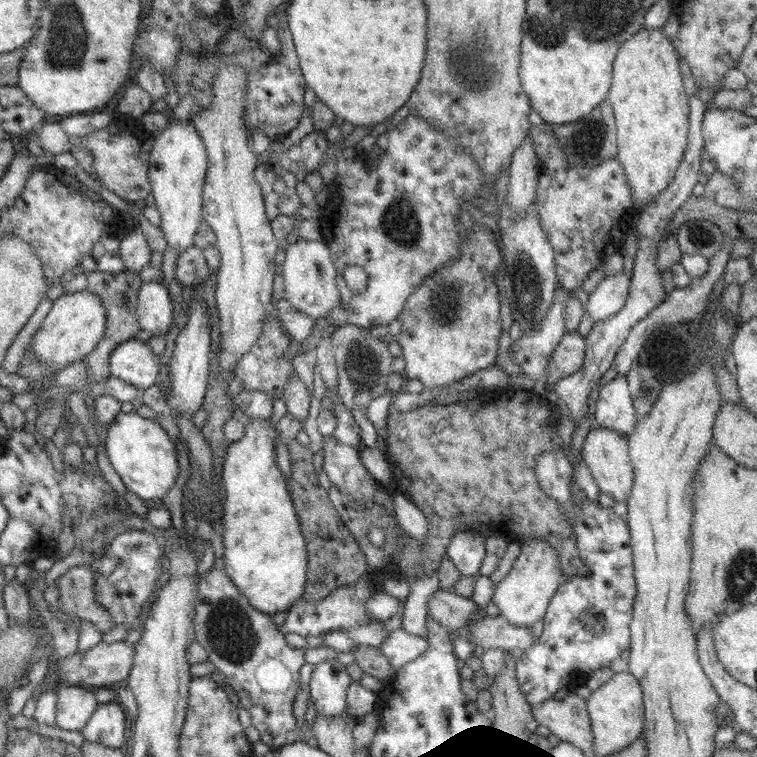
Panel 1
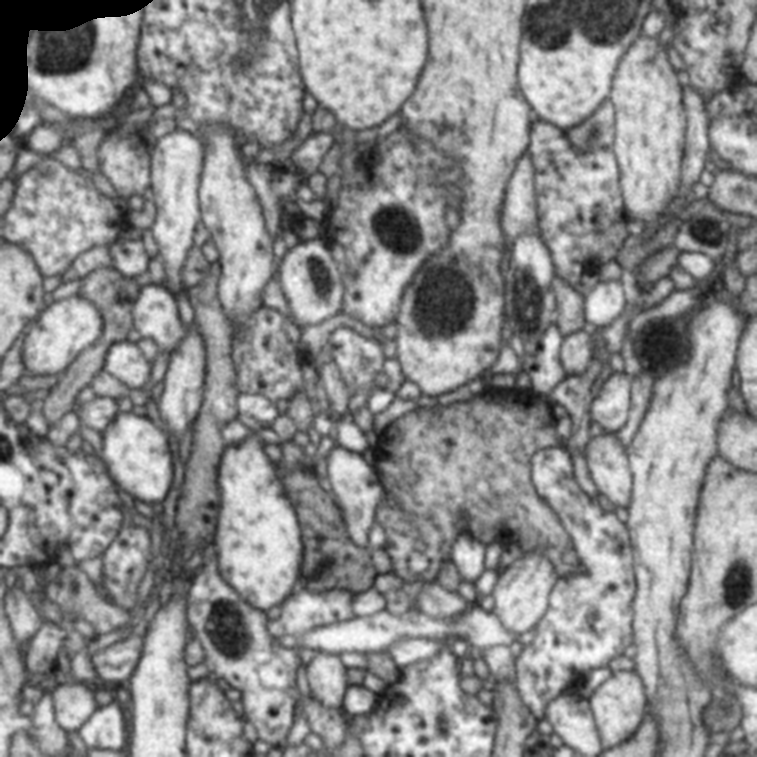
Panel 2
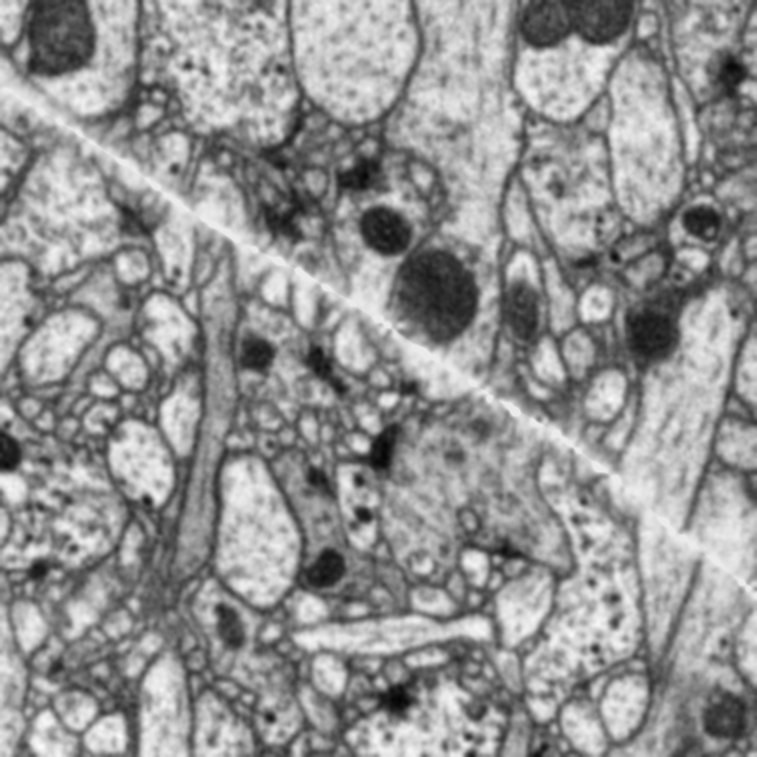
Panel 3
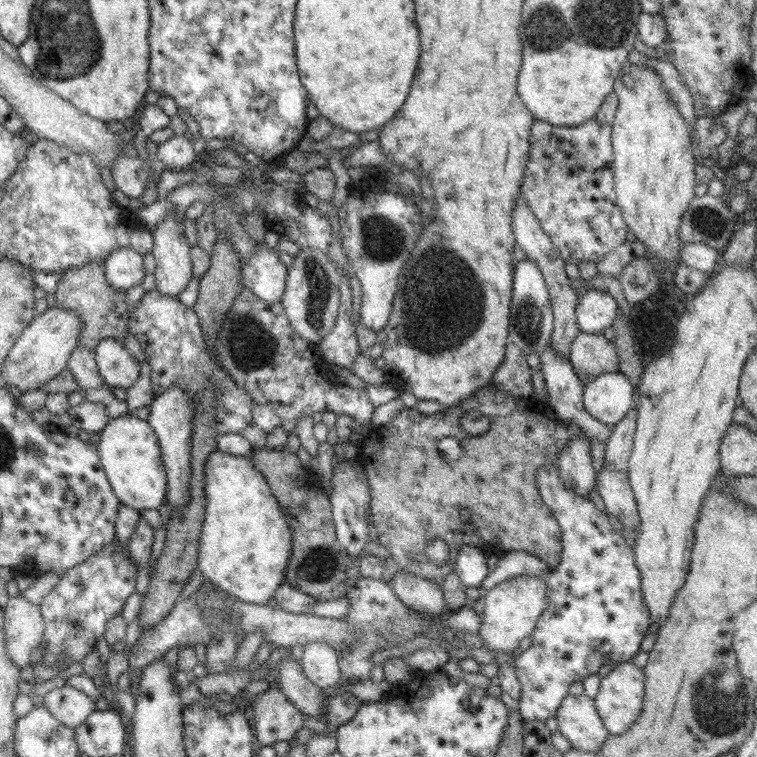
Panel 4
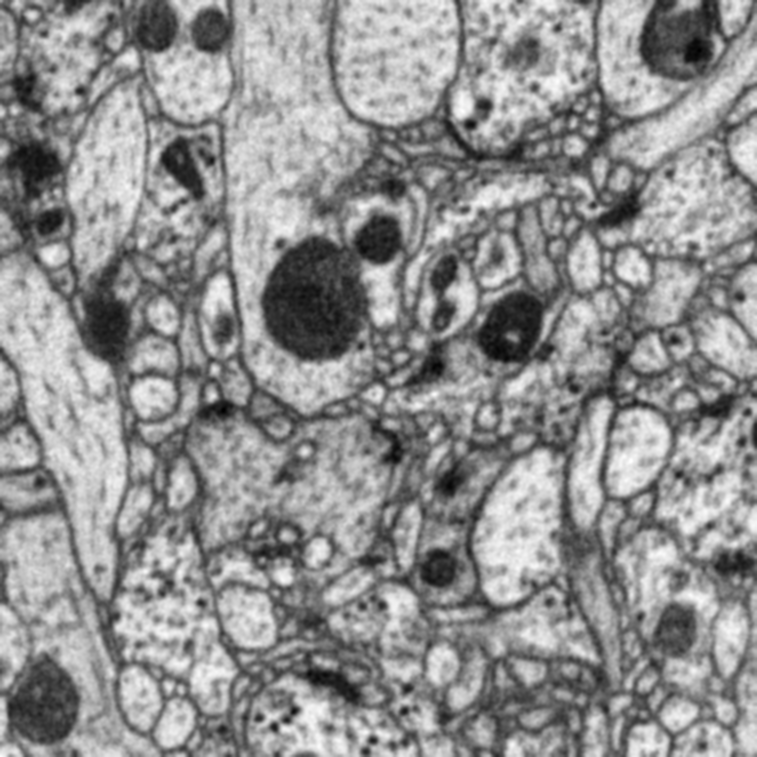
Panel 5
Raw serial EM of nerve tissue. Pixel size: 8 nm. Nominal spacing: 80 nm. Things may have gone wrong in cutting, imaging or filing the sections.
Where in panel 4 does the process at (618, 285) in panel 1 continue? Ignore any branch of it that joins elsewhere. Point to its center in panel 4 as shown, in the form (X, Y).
(596, 311)

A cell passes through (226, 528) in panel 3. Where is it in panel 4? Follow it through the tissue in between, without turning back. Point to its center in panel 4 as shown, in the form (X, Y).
(245, 545)

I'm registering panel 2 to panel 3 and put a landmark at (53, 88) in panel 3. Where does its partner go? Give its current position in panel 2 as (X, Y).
(59, 90)

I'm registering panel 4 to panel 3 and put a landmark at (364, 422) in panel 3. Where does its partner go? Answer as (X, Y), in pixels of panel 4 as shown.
(359, 418)

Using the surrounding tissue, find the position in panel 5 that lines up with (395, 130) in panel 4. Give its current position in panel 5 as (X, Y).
(353, 125)

